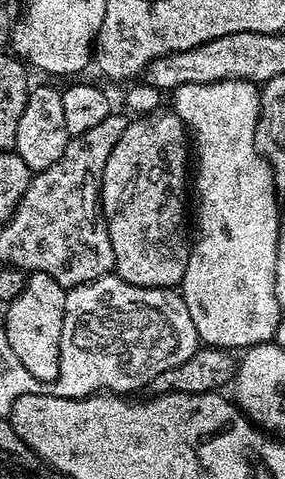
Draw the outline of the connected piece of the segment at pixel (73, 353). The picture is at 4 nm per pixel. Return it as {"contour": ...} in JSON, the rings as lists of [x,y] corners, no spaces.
{"contour":[[[108,275],[101,278],[101,283],[90,281],[87,285],[78,285],[76,289],[67,290],[65,299],[65,319],[61,327],[61,343],[59,344],[59,374],[57,379],[50,382],[49,392],[53,397],[89,397],[96,393],[108,392],[120,395],[131,395],[134,389],[146,390],[147,385],[157,375],[161,375],[163,367],[157,363],[163,363],[171,357],[173,351],[173,339],[169,337],[169,331],[173,329],[169,319],[159,311],[161,329],[127,329],[123,323],[127,321],[125,313],[131,309],[129,303],[135,303],[133,293],[125,293],[123,297],[123,280],[117,275]]]}

